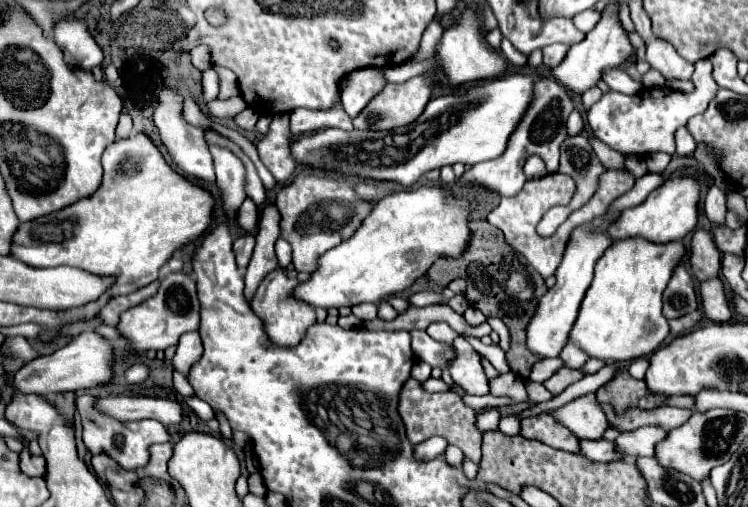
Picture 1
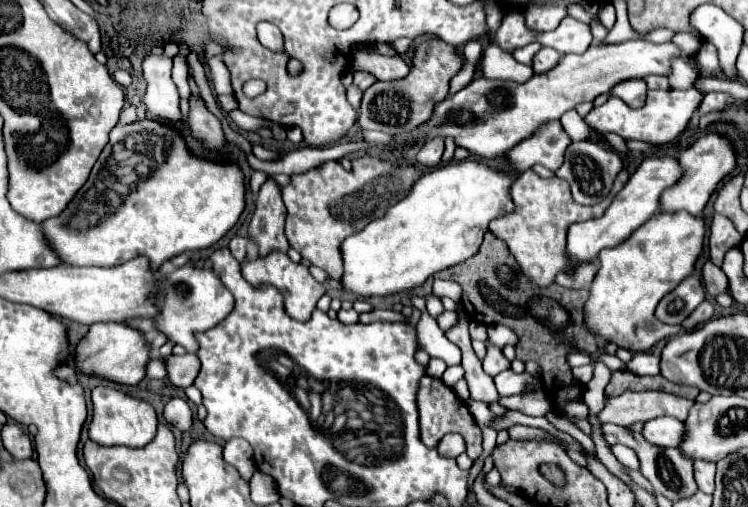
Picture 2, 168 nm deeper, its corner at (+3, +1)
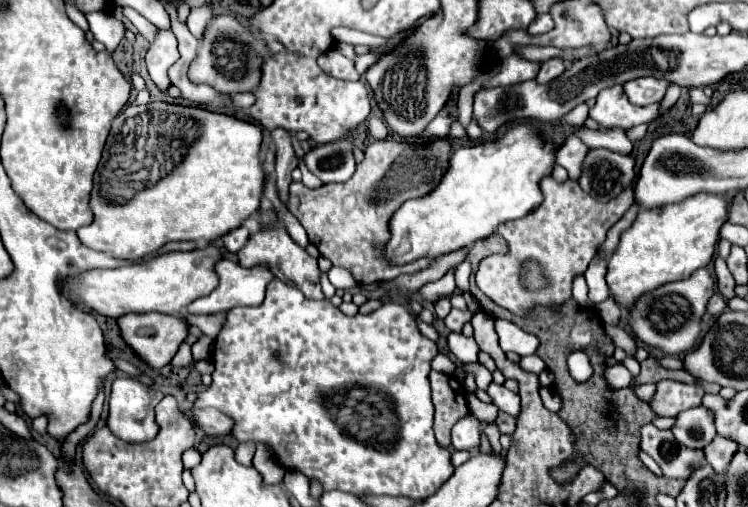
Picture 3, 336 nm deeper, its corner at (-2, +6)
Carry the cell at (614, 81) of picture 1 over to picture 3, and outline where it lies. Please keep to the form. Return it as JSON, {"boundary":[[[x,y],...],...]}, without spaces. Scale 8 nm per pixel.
{"boundary":[[[636,78],[624,84],[624,92],[628,100],[636,106],[650,106],[662,102],[670,82],[658,78]]]}

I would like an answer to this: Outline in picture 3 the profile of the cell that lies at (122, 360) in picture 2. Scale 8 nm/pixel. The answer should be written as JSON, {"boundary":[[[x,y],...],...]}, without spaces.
{"boundary":[[[128,314],[118,320],[118,326],[130,348],[152,368],[162,368],[174,358],[180,344],[186,340],[190,328],[182,314]]]}

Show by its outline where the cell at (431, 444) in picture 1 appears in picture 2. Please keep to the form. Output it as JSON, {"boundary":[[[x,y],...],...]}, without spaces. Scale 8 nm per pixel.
{"boundary":[[[449,433],[445,435],[439,443],[437,443],[437,451],[441,457],[457,457],[465,451],[465,443],[463,437],[457,433]]]}

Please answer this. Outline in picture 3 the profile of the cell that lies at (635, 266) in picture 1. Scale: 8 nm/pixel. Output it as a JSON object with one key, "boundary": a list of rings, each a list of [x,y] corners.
{"boundary":[[[694,194],[678,204],[640,210],[634,224],[620,236],[620,244],[608,260],[606,282],[614,300],[620,302],[624,310],[628,310],[634,304],[634,298],[638,298],[638,294],[654,290],[666,282],[682,280],[690,276],[694,270],[704,268],[714,256],[720,228],[726,222],[728,222],[728,202],[724,196],[718,196],[718,194]]]}

